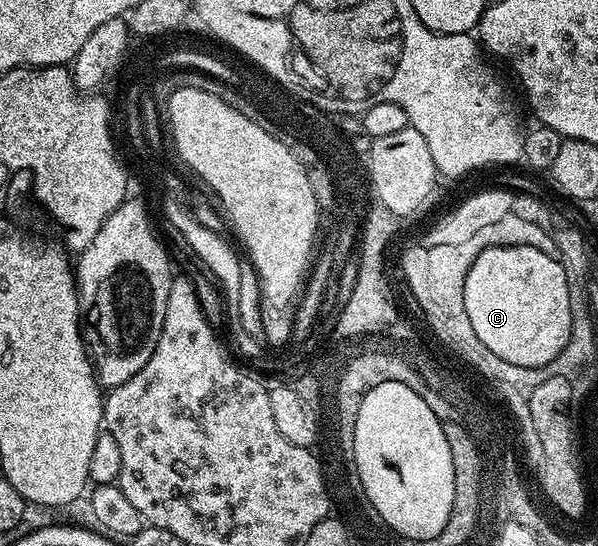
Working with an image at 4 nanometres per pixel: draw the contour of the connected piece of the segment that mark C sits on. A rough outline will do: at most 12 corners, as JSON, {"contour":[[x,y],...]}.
{"contour":[[531,246],[483,250],[463,286],[479,342],[539,366],[572,330],[567,274]]}

